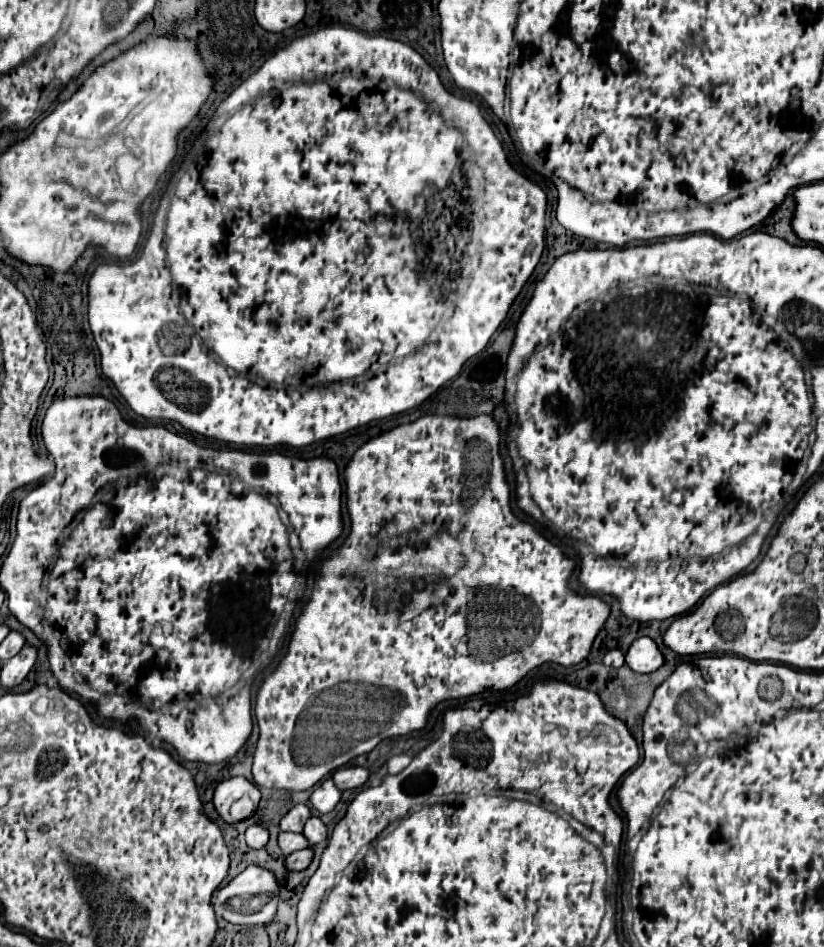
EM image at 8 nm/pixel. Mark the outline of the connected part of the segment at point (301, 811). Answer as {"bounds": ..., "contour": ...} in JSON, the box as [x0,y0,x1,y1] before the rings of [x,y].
{"bounds":[280,805,310,833],"contour":[[[296,805],[292,807],[282,819],[280,819],[280,831],[296,831],[302,833],[306,819],[310,817],[310,807],[308,805]]]}

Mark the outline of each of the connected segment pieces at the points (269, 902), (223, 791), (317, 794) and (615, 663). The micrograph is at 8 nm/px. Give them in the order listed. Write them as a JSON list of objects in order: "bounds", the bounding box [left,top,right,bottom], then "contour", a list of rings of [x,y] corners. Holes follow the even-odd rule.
[{"bounds":[212,865,278,925],"contour":[[[250,865],[244,869],[238,877],[230,879],[226,887],[218,889],[212,897],[212,905],[218,917],[222,917],[228,923],[234,925],[260,925],[268,923],[274,917],[276,911],[276,899],[278,899],[278,881],[276,877],[258,865]]]},{"bounds":[212,777,260,823],"contour":[[[232,777],[232,779],[222,781],[216,787],[212,801],[214,801],[218,815],[226,823],[238,823],[256,811],[258,803],[260,803],[260,791],[248,779]],[[234,807],[240,807],[240,811],[232,813]]]},{"bounds":[310,779,340,813],"contour":[[[324,779],[316,789],[314,793],[310,795],[310,805],[318,811],[318,813],[328,813],[336,807],[336,803],[340,801],[340,791],[336,789],[334,781]]]},{"bounds":[604,649,624,669],"contour":[[[610,649],[610,651],[604,655],[604,665],[614,667],[614,669],[622,667],[622,665],[624,665],[624,653],[622,653],[620,649]]]}]

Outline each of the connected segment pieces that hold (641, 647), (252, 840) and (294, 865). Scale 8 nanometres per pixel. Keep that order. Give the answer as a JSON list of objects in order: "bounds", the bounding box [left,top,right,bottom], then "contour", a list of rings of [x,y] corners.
[{"bounds":[626,637,664,673],"contour":[[[640,637],[630,645],[626,653],[626,663],[636,673],[654,673],[656,669],[662,667],[664,655],[660,653],[654,639]]]},{"bounds":[246,825,268,849],"contour":[[[252,825],[246,829],[246,843],[252,849],[262,849],[268,843],[268,831],[260,825]]]},{"bounds":[284,849,312,871],"contour":[[[302,849],[302,851],[296,851],[292,855],[286,857],[284,865],[286,865],[286,871],[304,871],[312,861],[312,851],[310,849]]]}]

